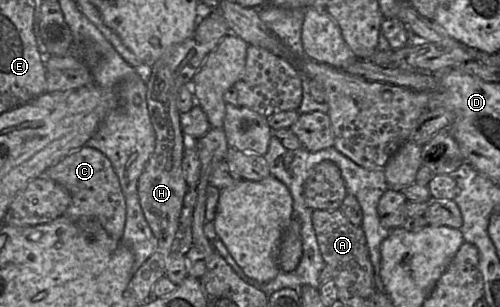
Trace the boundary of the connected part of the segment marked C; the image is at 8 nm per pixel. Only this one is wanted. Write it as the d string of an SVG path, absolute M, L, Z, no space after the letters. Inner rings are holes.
M83 146L46 170L44 176L65 187L71 195L71 203L63 216L75 224L82 217L93 218L114 240L122 239L126 221L125 197L111 161L100 150Z

